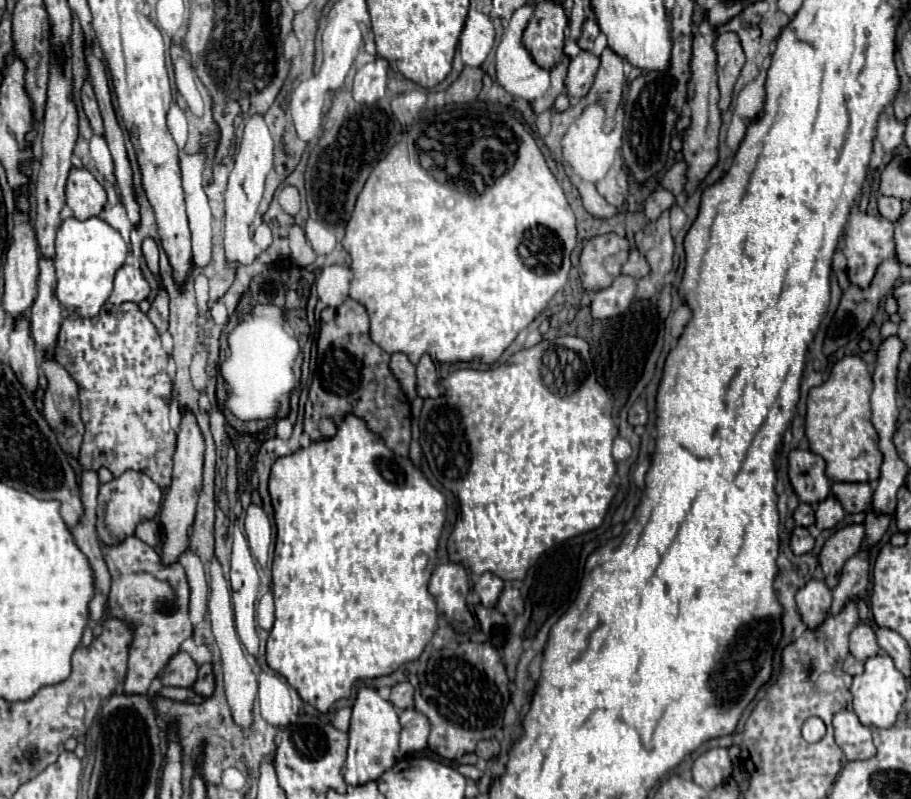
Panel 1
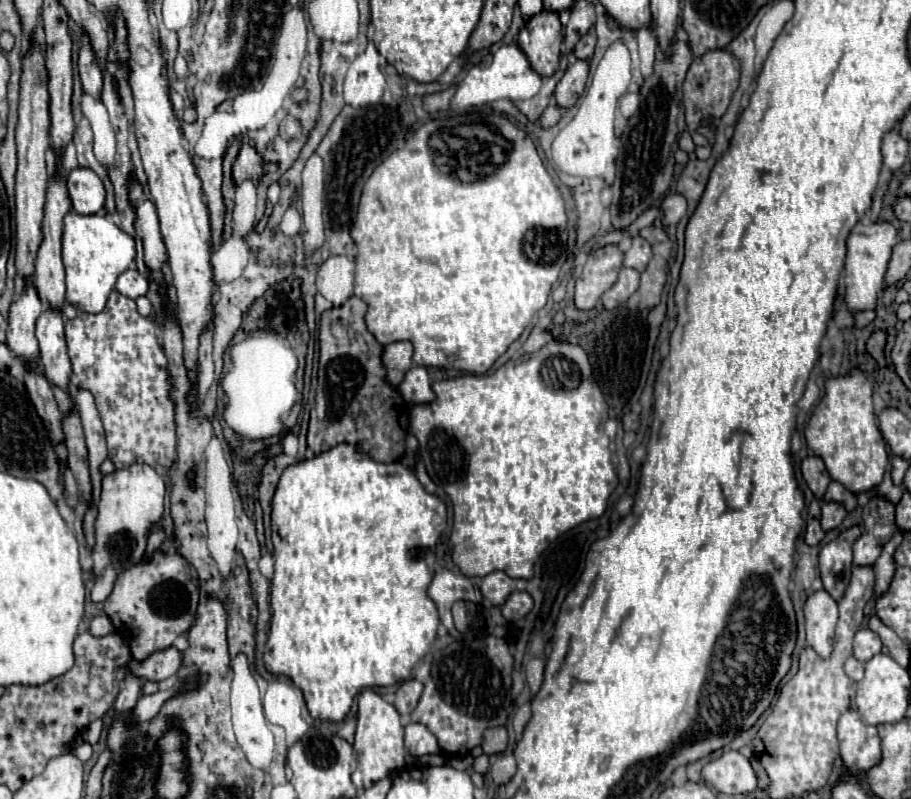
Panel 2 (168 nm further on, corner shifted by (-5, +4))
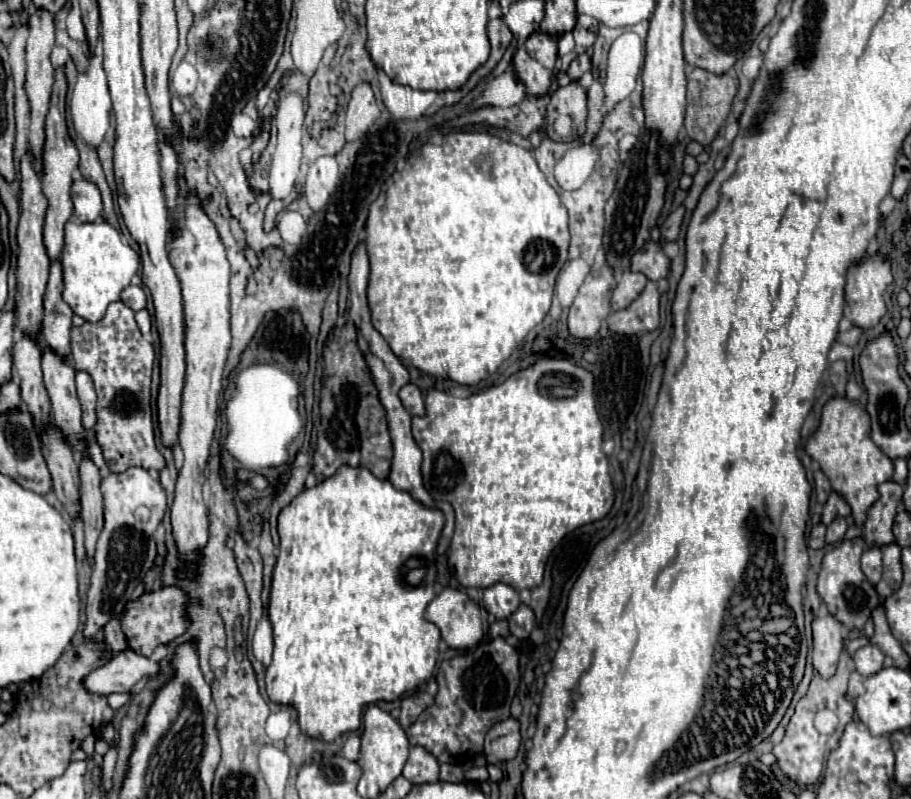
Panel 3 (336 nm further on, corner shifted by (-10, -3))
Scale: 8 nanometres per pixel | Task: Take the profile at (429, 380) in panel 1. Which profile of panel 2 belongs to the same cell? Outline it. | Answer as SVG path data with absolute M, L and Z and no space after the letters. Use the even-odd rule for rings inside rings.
M413 366L405 374L405 380L399 384L399 392L409 404L427 404L435 400L435 392L431 390L425 366Z

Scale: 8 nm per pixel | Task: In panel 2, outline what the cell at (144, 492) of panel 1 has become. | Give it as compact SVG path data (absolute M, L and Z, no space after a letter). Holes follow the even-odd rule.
M133 464L125 470L115 470L113 474L103 476L99 516L97 516L97 522L95 522L95 548L93 548L95 584L93 584L93 590L91 590L91 600L93 602L103 602L109 596L109 592L113 590L117 574L141 560L141 556L145 552L145 546L147 546L147 530L149 530L149 526L159 522L159 518L163 516L163 508L165 508L165 482L151 466Z

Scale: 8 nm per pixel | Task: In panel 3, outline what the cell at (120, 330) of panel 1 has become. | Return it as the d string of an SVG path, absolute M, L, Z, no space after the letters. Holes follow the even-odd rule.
M122 301L110 303L106 315L98 323L84 323L82 327L72 327L72 361L76 369L86 371L96 387L96 425L94 439L104 453L104 461L112 473L122 473L128 467L144 467L144 469L164 469L166 461L156 449L154 443L154 427L152 427L152 411L150 411L150 375L154 365L154 347L144 341L136 321L134 311L126 307Z

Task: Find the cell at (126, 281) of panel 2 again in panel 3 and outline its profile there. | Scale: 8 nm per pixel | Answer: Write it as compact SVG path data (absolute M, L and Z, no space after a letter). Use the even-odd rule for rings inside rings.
M130 285L122 291L122 301L132 309L132 311L140 311L146 307L146 295L142 291L142 287Z

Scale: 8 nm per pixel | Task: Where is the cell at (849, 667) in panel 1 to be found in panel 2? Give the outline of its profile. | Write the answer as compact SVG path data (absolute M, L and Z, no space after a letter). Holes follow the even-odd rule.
M849 658L847 662L845 662L845 672L847 672L847 676L849 678L853 678L853 680L861 680L863 678L863 662L859 662L857 658Z

